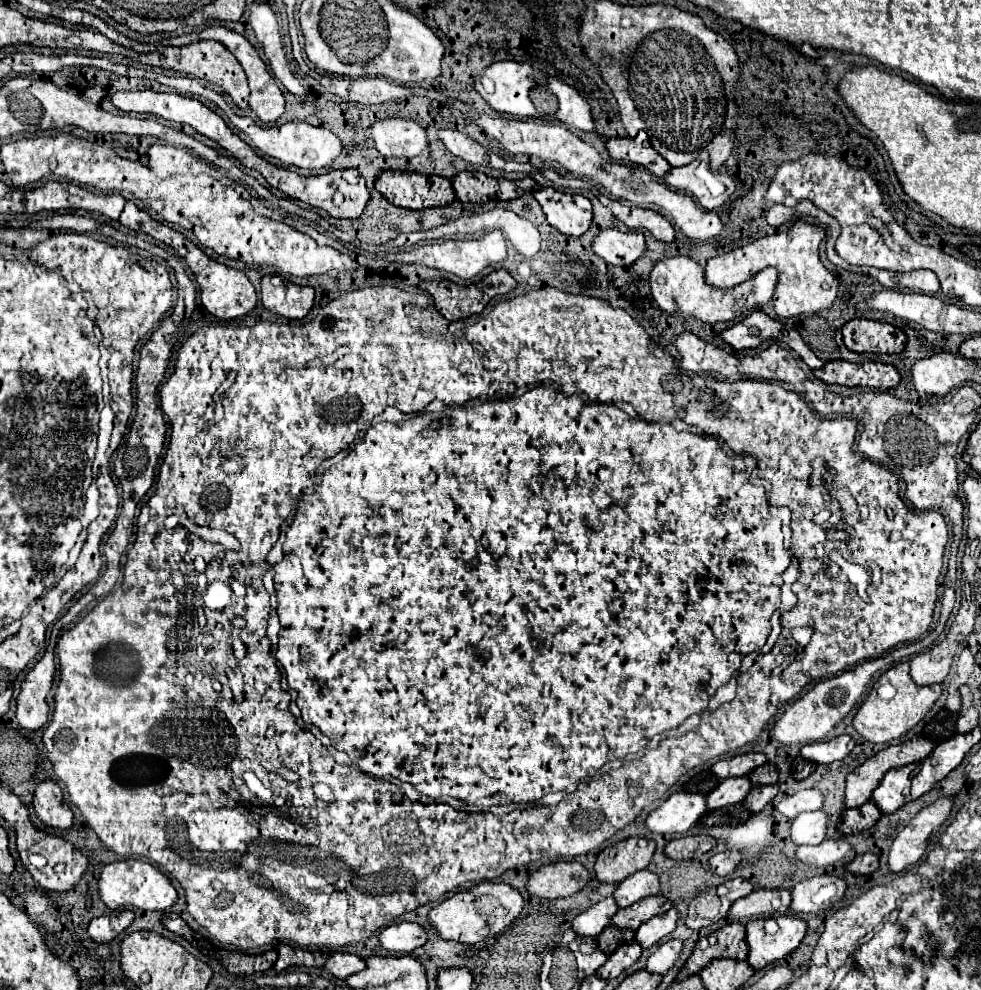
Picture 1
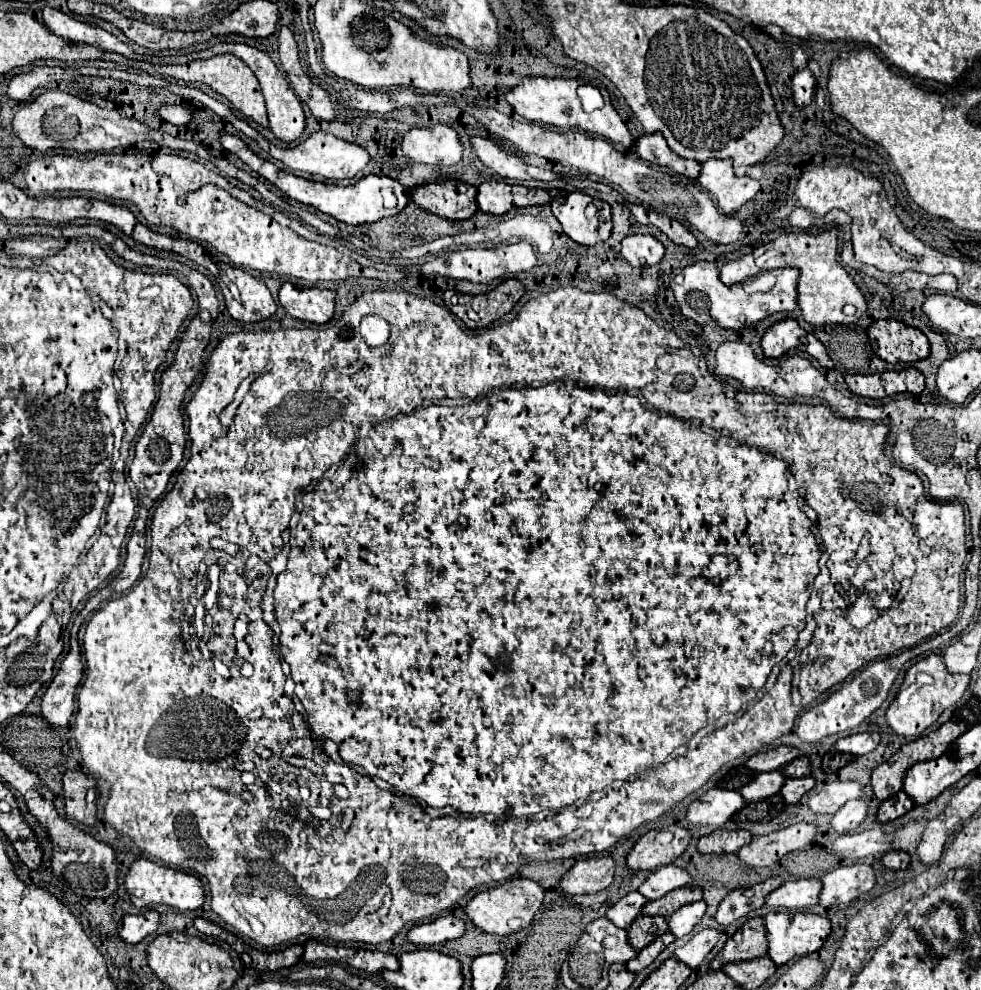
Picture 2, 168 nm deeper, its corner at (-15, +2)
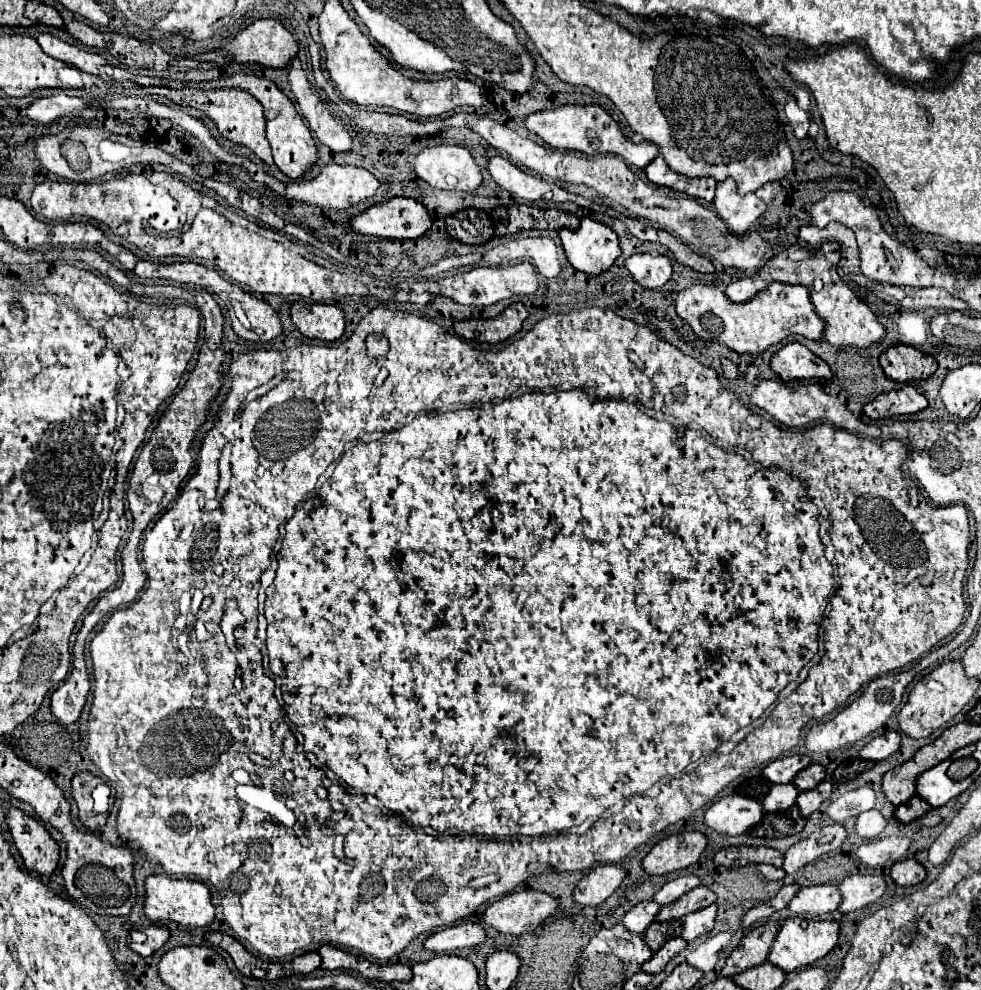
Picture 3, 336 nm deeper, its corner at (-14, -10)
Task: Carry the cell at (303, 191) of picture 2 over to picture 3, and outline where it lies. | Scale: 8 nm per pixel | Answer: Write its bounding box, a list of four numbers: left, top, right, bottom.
[352,198,432,240]

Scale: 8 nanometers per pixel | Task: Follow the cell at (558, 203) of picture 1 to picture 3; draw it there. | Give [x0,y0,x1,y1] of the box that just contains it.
[560,218,622,276]

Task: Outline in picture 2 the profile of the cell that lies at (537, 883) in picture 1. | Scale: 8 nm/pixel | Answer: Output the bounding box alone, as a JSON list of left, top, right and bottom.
[561,856,615,894]

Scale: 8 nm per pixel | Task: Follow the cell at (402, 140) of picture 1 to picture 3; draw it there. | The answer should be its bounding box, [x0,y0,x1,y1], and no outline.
[414,146,482,192]

